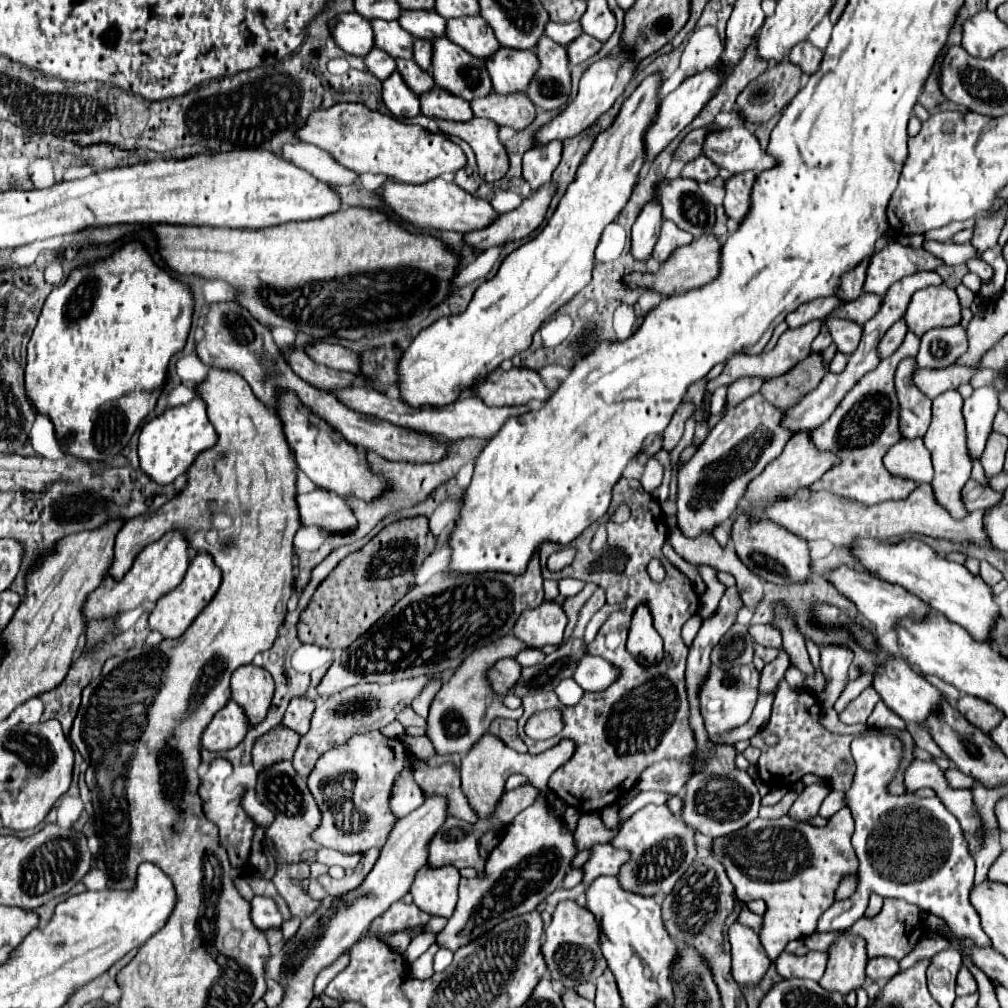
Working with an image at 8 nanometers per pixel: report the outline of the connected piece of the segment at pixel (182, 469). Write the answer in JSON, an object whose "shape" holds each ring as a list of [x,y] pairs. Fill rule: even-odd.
{"shape":[[[199,397],[193,401],[167,409],[163,415],[155,417],[153,421],[145,423],[139,435],[139,459],[141,459],[141,469],[157,483],[169,485],[177,477],[185,475],[187,469],[193,465],[195,457],[213,447],[217,441],[217,433],[213,425],[207,419],[205,405]]]}

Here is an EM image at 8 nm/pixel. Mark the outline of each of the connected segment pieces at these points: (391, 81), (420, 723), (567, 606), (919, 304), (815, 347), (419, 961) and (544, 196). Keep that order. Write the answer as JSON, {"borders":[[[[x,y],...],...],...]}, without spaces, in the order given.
{"borders":[[[[397,71],[383,81],[383,101],[389,107],[389,111],[399,119],[411,119],[421,113],[419,97],[413,95],[413,91],[409,91],[409,87]]],[[[407,707],[407,709],[399,715],[397,721],[401,721],[405,727],[407,727],[407,725],[417,725],[417,727],[426,728],[427,725],[426,719],[421,719],[421,717],[411,709],[411,707]]],[[[587,583],[585,585],[585,589],[581,591],[581,593],[577,593],[575,597],[567,597],[565,601],[563,601],[563,611],[567,613],[567,617],[569,617],[569,625],[567,625],[567,629],[565,629],[565,637],[563,637],[563,641],[559,643],[559,647],[561,645],[565,645],[567,643],[567,639],[571,637],[571,633],[573,633],[573,627],[575,627],[575,623],[577,623],[577,617],[579,617],[579,611],[581,611],[581,607],[587,603],[587,599],[593,595],[593,591],[595,591],[597,587],[593,585],[593,583]]],[[[929,287],[921,289],[913,295],[905,321],[909,323],[909,331],[915,335],[923,335],[935,327],[953,327],[961,323],[961,305],[953,287]]],[[[823,327],[821,329],[821,333],[815,337],[815,341],[813,341],[813,345],[811,345],[811,351],[813,353],[819,353],[819,351],[823,351],[825,347],[829,347],[831,345],[831,333],[829,333],[829,329],[827,327]]],[[[433,943],[411,964],[412,972],[417,979],[425,980],[433,975],[433,958],[439,949],[437,943]]],[[[545,183],[543,187],[533,191],[529,197],[525,197],[517,209],[497,217],[485,229],[465,235],[465,241],[469,245],[473,245],[475,249],[485,251],[489,247],[505,243],[505,241],[519,241],[519,239],[531,235],[543,223],[545,213],[549,209],[555,193],[557,193],[557,185]]]]}

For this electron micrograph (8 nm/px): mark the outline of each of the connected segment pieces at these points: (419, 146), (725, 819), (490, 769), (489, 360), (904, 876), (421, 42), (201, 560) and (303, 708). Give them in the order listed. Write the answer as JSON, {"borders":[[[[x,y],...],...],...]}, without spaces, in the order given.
{"borders":[[[[337,103],[329,109],[313,111],[305,125],[297,129],[303,143],[311,143],[327,151],[339,165],[355,173],[383,173],[389,179],[421,185],[443,173],[465,167],[467,157],[459,145],[445,135],[429,133],[419,125],[405,125],[391,115],[371,111],[363,103]]],[[[717,745],[717,755],[713,755],[713,763],[701,771],[701,775],[695,775],[689,779],[689,785],[685,785],[685,809],[683,809],[683,819],[691,827],[699,829],[701,833],[709,835],[711,839],[725,837],[729,833],[735,833],[749,825],[757,815],[761,807],[761,797],[759,791],[753,783],[753,779],[735,767],[735,749]]],[[[485,735],[461,761],[461,791],[465,793],[471,809],[475,811],[475,815],[479,819],[487,819],[495,813],[497,803],[499,803],[501,795],[505,793],[505,781],[513,773],[523,773],[523,775],[531,777],[533,787],[543,789],[549,795],[549,801],[555,801],[557,795],[553,795],[549,791],[547,779],[557,767],[561,767],[569,759],[569,755],[573,755],[573,743],[569,743],[569,739],[563,739],[557,747],[545,751],[545,755],[519,755],[517,751],[505,747],[505,743],[501,743],[501,739],[497,739],[493,735]]],[[[717,69],[693,75],[661,105],[657,101],[659,85],[659,75],[649,75],[623,103],[615,123],[599,133],[545,229],[503,259],[497,275],[477,287],[463,313],[437,319],[413,339],[397,363],[397,387],[403,403],[409,407],[455,403],[467,389],[483,383],[505,359],[527,349],[543,321],[589,283],[599,237],[631,197],[643,163],[653,161],[701,113],[719,89],[721,75]]],[[[887,733],[859,735],[851,743],[851,753],[857,763],[857,773],[851,789],[845,793],[845,805],[851,809],[855,821],[853,849],[859,859],[859,885],[849,899],[835,901],[825,915],[819,917],[815,931],[849,929],[863,917],[869,895],[877,893],[913,903],[921,911],[941,917],[957,935],[967,935],[975,943],[989,945],[989,937],[975,915],[977,911],[973,911],[969,903],[975,861],[959,821],[939,799],[923,799],[915,793],[897,797],[887,791],[903,759],[903,741]]],[[[415,39],[415,61],[419,67],[423,67],[425,71],[431,69],[431,57],[433,57],[433,43],[425,41],[425,39]]],[[[197,553],[183,577],[183,581],[169,593],[165,593],[159,601],[157,607],[149,613],[149,627],[153,631],[159,631],[163,637],[181,637],[185,629],[191,625],[191,621],[207,607],[211,597],[217,593],[221,585],[221,571],[213,563],[209,553]]],[[[295,697],[287,711],[285,711],[285,717],[281,721],[283,727],[299,733],[299,735],[305,735],[309,731],[309,721],[311,721],[311,715],[315,711],[315,703],[305,699],[305,697]]]]}

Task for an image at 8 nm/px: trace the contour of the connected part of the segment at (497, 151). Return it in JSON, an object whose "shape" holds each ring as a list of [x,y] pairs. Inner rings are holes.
{"shape":[[[477,117],[471,119],[471,123],[441,123],[441,119],[437,123],[445,135],[455,135],[471,145],[471,149],[475,151],[475,157],[477,157],[479,173],[485,181],[499,181],[501,177],[505,177],[505,173],[509,171],[509,155],[507,155],[503,141],[499,141],[497,123],[493,123],[491,119],[477,119]]]}

